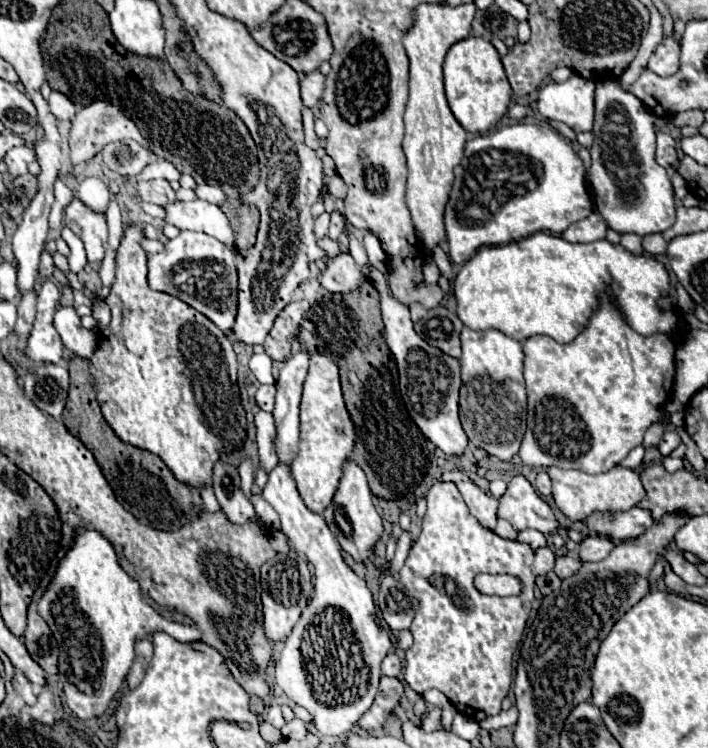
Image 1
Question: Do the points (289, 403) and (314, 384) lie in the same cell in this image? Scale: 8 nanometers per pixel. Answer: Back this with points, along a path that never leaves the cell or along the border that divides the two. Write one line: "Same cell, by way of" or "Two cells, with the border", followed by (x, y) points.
Two cells, with the border (290, 467), (293, 458), (298, 452), (300, 401), (302, 398), (302, 387), (310, 366), (311, 352)

